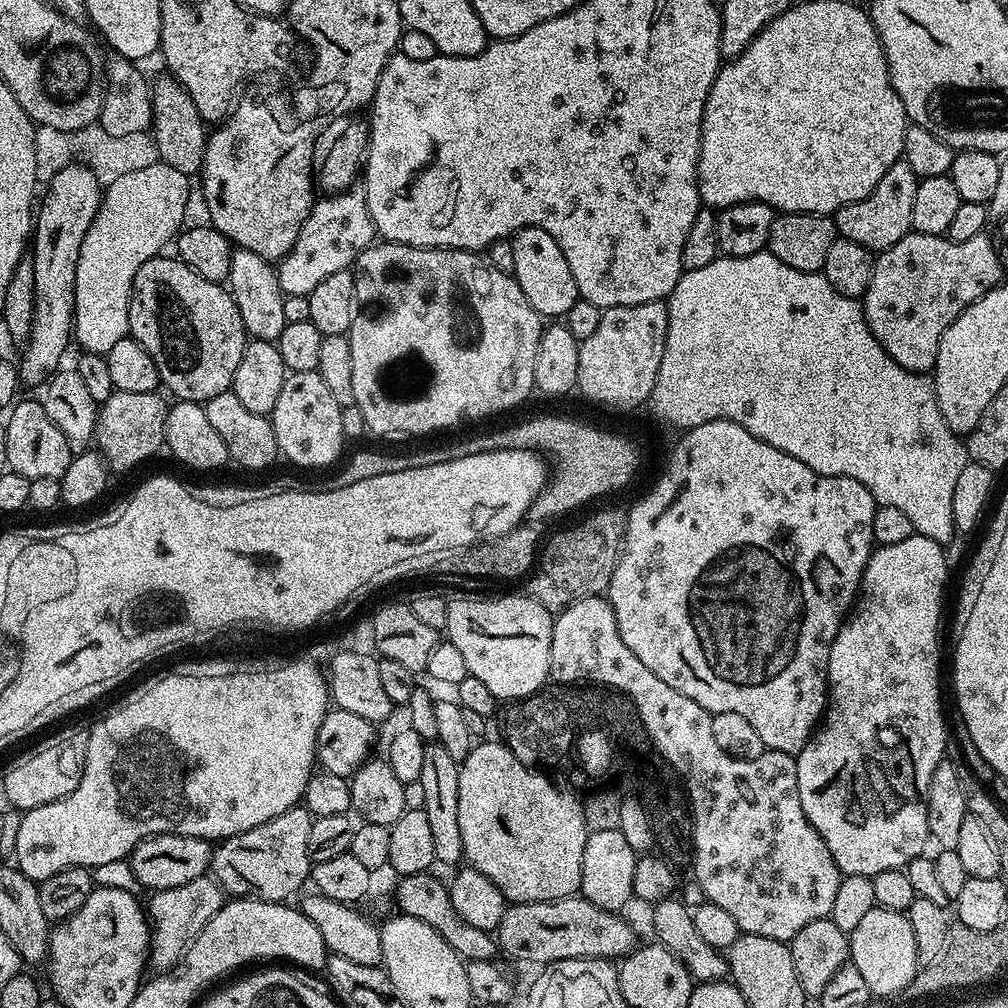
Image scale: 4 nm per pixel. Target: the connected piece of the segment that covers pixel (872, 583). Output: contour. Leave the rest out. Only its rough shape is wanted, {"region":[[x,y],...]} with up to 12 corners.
{"region":[[879,546],[798,798],[844,876],[930,844],[948,560]]}

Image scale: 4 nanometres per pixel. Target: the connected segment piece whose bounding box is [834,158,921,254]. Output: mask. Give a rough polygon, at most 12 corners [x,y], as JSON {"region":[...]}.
{"region":[[905,160],[836,211],[839,239],[873,254],[913,231],[920,177]]}

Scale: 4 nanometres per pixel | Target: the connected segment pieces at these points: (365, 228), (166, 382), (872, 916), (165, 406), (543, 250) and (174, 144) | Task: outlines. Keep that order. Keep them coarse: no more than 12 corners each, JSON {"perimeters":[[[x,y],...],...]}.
{"perimeters":[[[363,187],[313,204],[279,261],[285,296],[309,296],[377,239]],[[155,256],[128,326],[176,400],[229,391],[250,339],[231,291]],[[872,908],[850,933],[850,963],[873,997],[916,979],[903,912]],[[114,391],[94,444],[113,473],[165,447],[159,391]],[[541,228],[511,241],[515,276],[541,318],[563,318],[578,286]],[[168,74],[153,85],[151,131],[163,163],[203,169],[209,129]]]}

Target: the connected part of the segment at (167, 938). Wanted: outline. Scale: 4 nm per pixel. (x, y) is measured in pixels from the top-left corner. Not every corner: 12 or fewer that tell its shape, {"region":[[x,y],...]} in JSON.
{"region":[[205,874],[151,893],[153,973],[184,959],[226,893]]}

